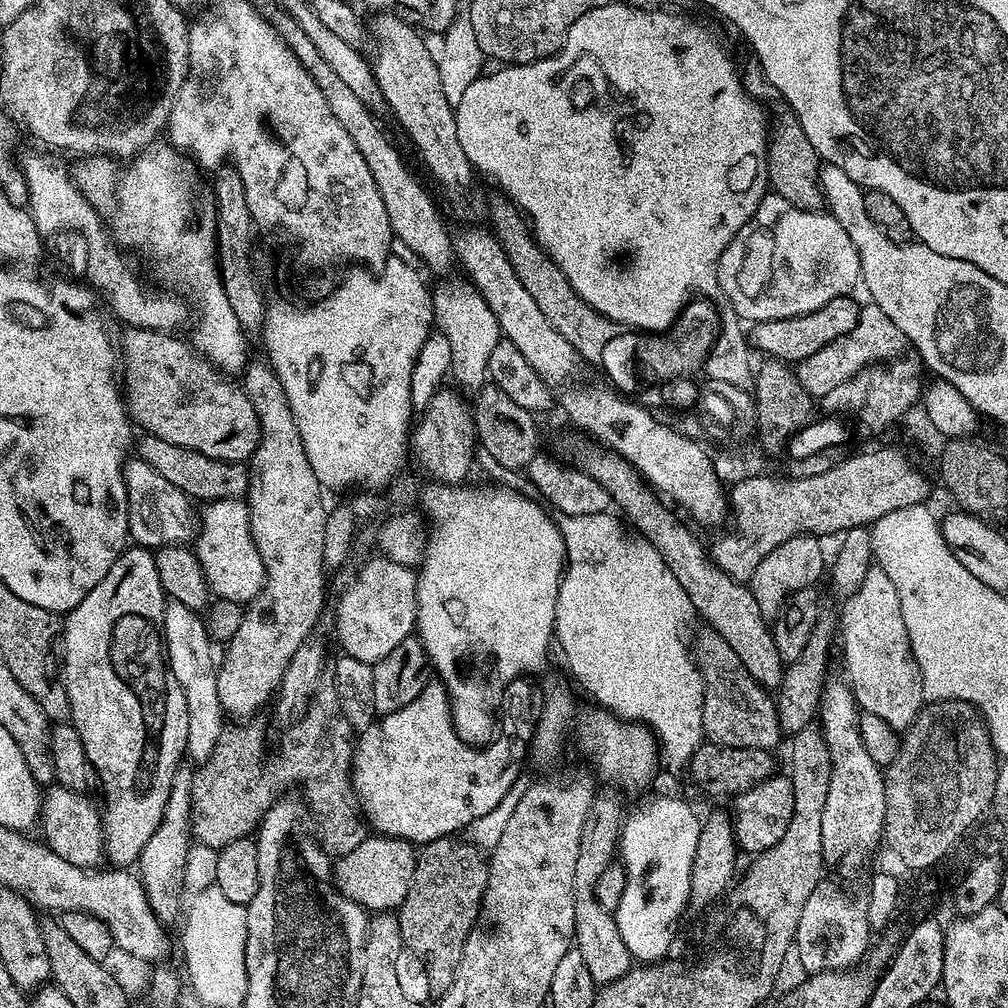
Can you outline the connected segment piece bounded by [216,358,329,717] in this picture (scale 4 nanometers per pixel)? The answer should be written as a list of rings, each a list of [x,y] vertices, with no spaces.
[[[249,359],[245,363],[242,387],[250,398],[250,406],[254,406],[254,414],[258,414],[260,419],[260,441],[247,465],[246,503],[250,534],[254,538],[254,546],[262,558],[264,567],[264,587],[254,599],[248,601],[237,633],[227,642],[224,657],[221,655],[218,660],[218,702],[229,717],[252,716],[268,699],[269,703],[279,689],[286,666],[294,658],[298,646],[302,646],[307,636],[317,631],[316,623],[324,612],[326,569],[323,564],[323,530],[326,528],[329,513],[329,509],[324,506],[325,493],[310,466],[310,458],[306,458],[306,450],[302,446],[302,438],[294,422],[294,414],[286,398],[286,390],[282,382],[278,382],[278,374],[274,374],[267,359]]]

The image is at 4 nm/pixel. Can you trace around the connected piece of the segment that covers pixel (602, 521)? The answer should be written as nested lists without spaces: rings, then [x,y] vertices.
[[[598,513],[588,515],[561,515],[557,524],[562,534],[564,544],[565,569],[560,578],[558,598],[555,599],[555,630],[553,632],[557,647],[561,648],[566,664],[573,676],[582,684],[583,688],[593,696],[601,707],[605,707],[620,719],[629,722],[641,723],[650,727],[655,734],[660,756],[668,766],[676,768],[685,767],[693,756],[697,747],[704,740],[704,723],[702,722],[702,702],[704,701],[704,679],[702,679],[699,668],[695,664],[695,659],[690,655],[690,648],[684,642],[684,636],[697,619],[693,602],[690,596],[678,583],[678,578],[670,573],[670,568],[666,562],[662,561],[662,556],[654,550],[648,540],[640,536],[630,538],[620,526],[619,522],[612,516],[613,513]]]

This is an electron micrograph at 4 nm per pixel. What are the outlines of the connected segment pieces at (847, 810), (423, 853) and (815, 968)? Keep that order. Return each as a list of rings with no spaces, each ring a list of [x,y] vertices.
[[[829,679],[824,686],[824,693],[820,695],[820,711],[818,713],[818,727],[826,738],[826,746],[830,750],[830,762],[832,763],[832,773],[830,774],[830,794],[826,794],[826,807],[822,813],[822,854],[824,855],[825,865],[832,866],[836,864],[838,871],[846,874],[847,878],[852,880],[864,868],[864,863],[868,860],[868,855],[876,848],[876,843],[881,843],[884,835],[884,819],[886,818],[886,786],[884,785],[884,772],[881,765],[877,764],[876,760],[870,754],[870,750],[866,750],[866,746],[862,742],[862,734],[860,733],[860,717],[862,715],[861,709],[856,703],[854,694],[851,688],[843,679],[832,680]]]
[[[443,836],[419,849],[410,890],[406,890],[406,898],[398,909],[404,948],[412,951],[413,958],[424,967],[428,988],[436,998],[448,992],[454,982],[458,962],[462,958],[464,940],[477,927],[484,902],[484,891],[488,885],[488,860],[485,853],[467,839],[464,839],[465,841],[460,839],[464,838]]]
[[[821,882],[814,894],[810,894],[810,899],[802,910],[802,918],[798,918],[798,930],[794,933],[800,964],[808,974],[851,969],[865,959],[870,948],[867,911],[851,904],[840,889],[828,883]]]

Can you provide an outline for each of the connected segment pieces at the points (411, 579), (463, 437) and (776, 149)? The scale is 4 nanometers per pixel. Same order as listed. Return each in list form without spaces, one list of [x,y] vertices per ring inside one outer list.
[[[382,555],[375,559],[361,566],[336,608],[336,636],[344,647],[343,655],[371,665],[386,658],[398,642],[413,635],[416,626],[416,572]]]
[[[441,386],[430,398],[428,407],[423,409],[421,416],[424,417],[421,418],[420,425],[418,420],[411,433],[410,452],[413,457],[416,455],[417,462],[432,475],[429,477],[433,481],[463,485],[472,468],[472,447],[475,449],[478,441],[469,401],[467,404],[462,398],[464,396],[455,387],[452,388]]]
[[[783,110],[773,119],[770,124],[770,135],[768,138],[768,182],[771,191],[775,195],[786,198],[795,208],[803,208],[805,212],[817,211],[824,204],[824,193],[820,190],[820,170],[822,159],[815,152],[814,146],[810,144],[810,139],[806,138],[806,133],[798,122],[798,118],[791,110]]]

